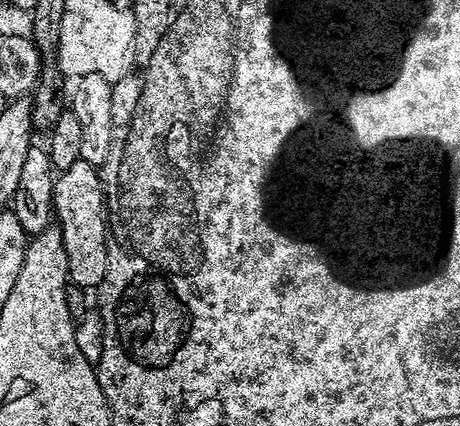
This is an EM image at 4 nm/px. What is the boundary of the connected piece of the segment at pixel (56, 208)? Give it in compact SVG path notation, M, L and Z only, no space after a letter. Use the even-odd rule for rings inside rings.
M78 160L69 169L61 171L54 179L52 210L55 223L62 230L62 242L66 242L66 266L71 283L85 290L99 289L100 283L106 278L108 269L108 201L104 199L104 181L97 165Z

